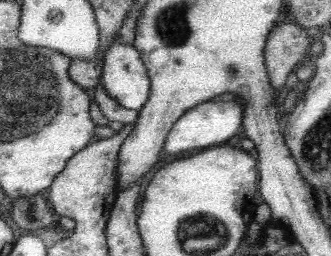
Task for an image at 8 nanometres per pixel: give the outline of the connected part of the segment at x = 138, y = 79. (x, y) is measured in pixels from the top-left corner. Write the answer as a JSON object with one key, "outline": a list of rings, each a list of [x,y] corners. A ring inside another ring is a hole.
{"outline":[[[117,34],[113,35],[112,44],[104,52],[100,82],[121,108],[133,112],[138,112],[150,95],[151,80],[139,52],[133,45],[120,42]]]}

